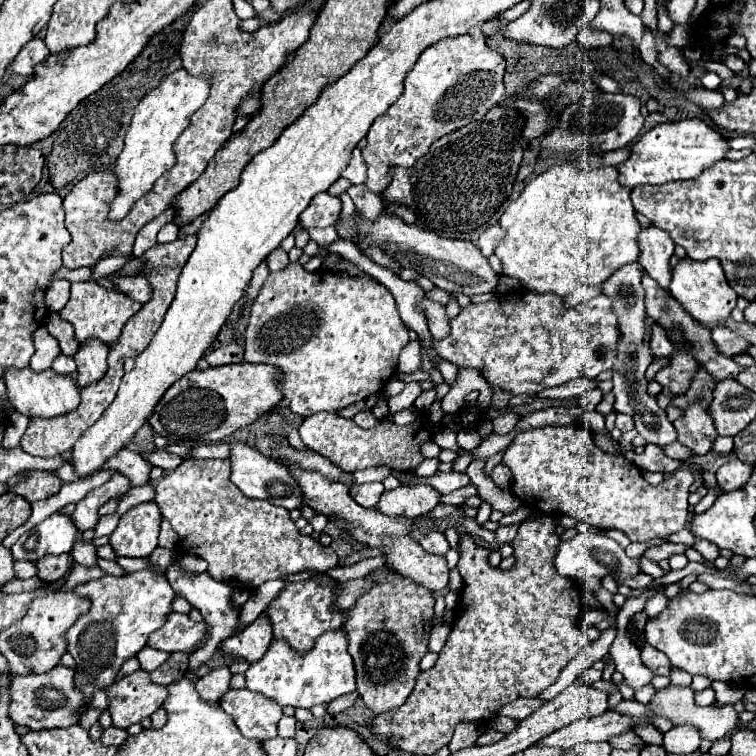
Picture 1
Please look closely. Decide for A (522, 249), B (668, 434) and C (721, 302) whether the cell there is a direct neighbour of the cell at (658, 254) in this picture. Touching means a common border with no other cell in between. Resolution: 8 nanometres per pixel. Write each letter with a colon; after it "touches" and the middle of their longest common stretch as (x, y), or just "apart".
A: touches (638, 245)
B: touches (641, 267)
C: touches (670, 280)

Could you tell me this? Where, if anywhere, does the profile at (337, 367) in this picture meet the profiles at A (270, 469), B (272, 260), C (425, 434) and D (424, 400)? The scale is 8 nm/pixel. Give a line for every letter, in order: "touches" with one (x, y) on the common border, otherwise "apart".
A: apart
B: touches (279, 269)
C: touches (320, 411)
D: apart

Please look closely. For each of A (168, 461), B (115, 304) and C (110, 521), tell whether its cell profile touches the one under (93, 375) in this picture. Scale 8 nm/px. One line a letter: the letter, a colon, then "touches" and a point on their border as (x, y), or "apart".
A: apart
B: touches (98, 339)
C: apart

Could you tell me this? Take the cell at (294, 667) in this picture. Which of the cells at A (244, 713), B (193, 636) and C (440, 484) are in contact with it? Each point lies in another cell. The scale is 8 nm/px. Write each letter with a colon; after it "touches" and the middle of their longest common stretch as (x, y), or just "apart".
A: touches (265, 696)
B: apart
C: apart

